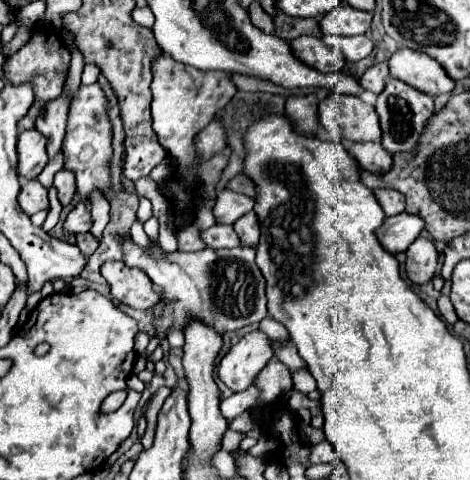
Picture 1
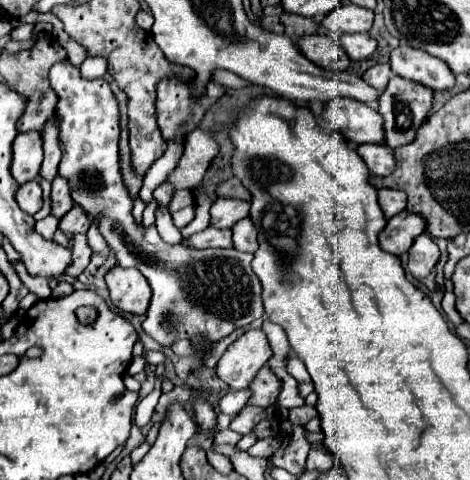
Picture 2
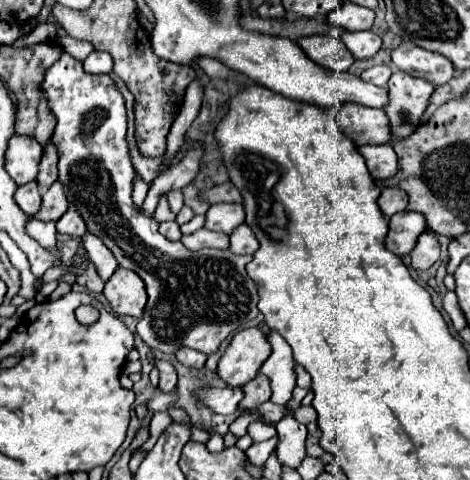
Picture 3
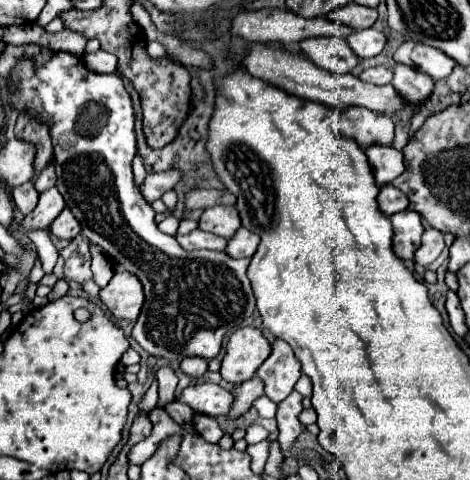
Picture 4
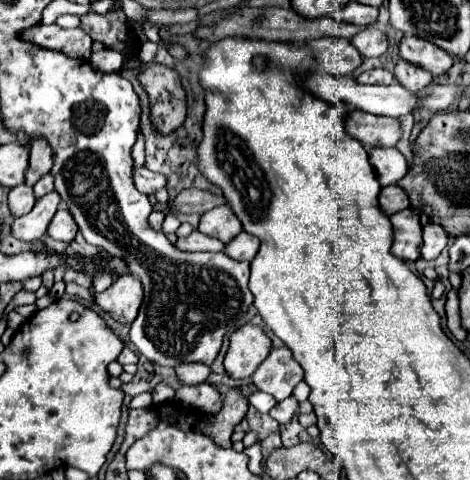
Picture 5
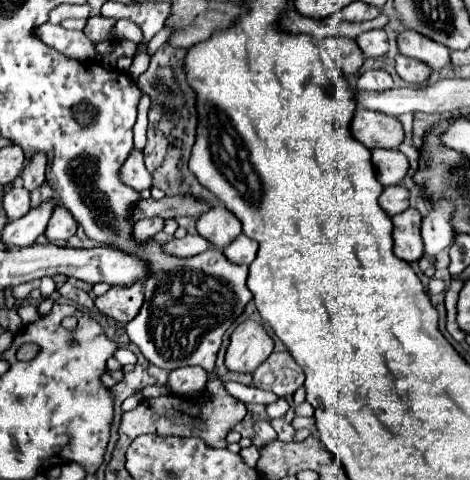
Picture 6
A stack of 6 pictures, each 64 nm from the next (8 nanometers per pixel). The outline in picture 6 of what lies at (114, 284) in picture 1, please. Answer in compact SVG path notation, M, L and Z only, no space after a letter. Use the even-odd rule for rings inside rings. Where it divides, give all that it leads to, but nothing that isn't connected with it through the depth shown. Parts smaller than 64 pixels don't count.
M132 284L132 288L110 288L106 294L96 298L96 308L100 314L128 324L144 302L142 284Z

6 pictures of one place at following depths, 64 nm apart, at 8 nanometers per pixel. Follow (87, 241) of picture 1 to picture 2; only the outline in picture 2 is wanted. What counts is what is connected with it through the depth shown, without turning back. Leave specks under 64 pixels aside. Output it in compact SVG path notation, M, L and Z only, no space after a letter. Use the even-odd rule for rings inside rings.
M78 234L72 238L72 262L68 264L68 268L64 270L64 276L72 276L78 278L80 272L88 266L90 262L90 248L86 238L78 238Z

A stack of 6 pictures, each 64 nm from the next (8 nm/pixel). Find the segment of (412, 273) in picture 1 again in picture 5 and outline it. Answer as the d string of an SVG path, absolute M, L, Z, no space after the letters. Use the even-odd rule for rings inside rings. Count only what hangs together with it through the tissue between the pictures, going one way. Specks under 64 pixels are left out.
M434 222L424 224L422 236L424 236L424 248L422 248L424 260L434 260L448 244L448 232L444 230L444 226L434 224Z

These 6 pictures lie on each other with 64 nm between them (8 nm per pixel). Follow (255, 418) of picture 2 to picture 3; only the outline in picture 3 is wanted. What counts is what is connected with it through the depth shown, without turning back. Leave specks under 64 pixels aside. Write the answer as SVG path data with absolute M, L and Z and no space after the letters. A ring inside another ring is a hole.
M242 414L242 416L238 416L238 418L232 422L230 432L232 432L236 438L242 438L242 436L246 434L246 428L248 428L250 422L252 422L252 416L250 416L250 414Z

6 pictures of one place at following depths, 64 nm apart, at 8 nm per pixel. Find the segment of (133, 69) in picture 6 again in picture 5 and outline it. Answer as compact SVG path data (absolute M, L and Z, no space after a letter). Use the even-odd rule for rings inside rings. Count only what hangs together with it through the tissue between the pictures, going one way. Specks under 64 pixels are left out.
M144 42L138 48L140 48L138 50L138 64L140 66L146 66L148 62L154 60L154 56L156 56L156 44L154 42Z

